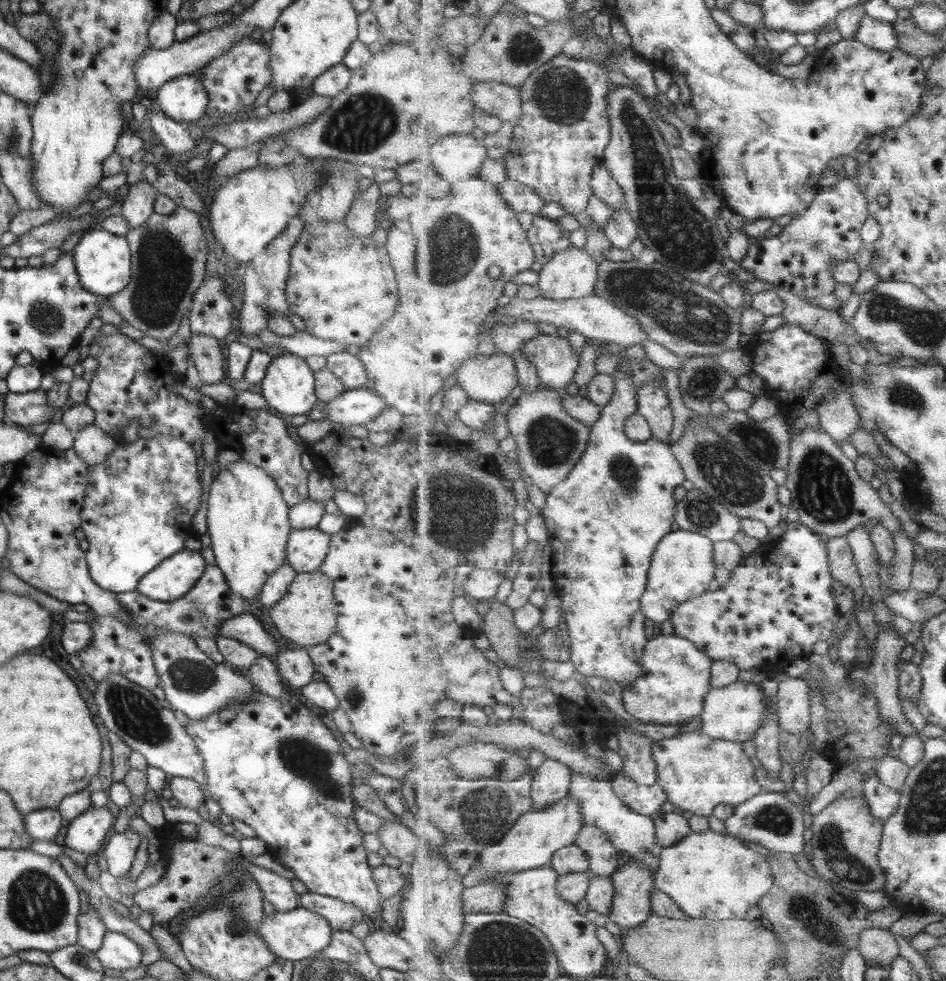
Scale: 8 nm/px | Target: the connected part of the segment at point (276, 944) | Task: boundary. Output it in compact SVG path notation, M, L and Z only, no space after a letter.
M299 906L288 911L275 911L272 915L263 914L256 930L267 950L270 950L277 959L289 960L292 963L321 952L329 944L332 933L324 918Z

